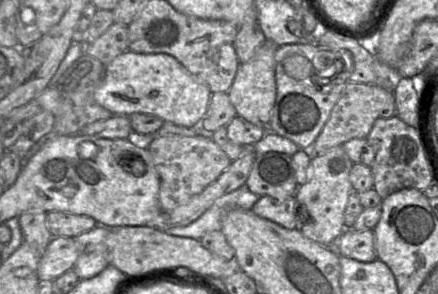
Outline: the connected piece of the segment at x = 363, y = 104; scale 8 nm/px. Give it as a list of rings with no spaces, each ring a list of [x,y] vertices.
[[[348,81],[340,98],[332,108],[327,122],[314,141],[311,152],[321,154],[335,146],[343,145],[350,139],[366,138],[378,118],[393,116],[396,116],[396,106],[392,91],[374,84]]]

